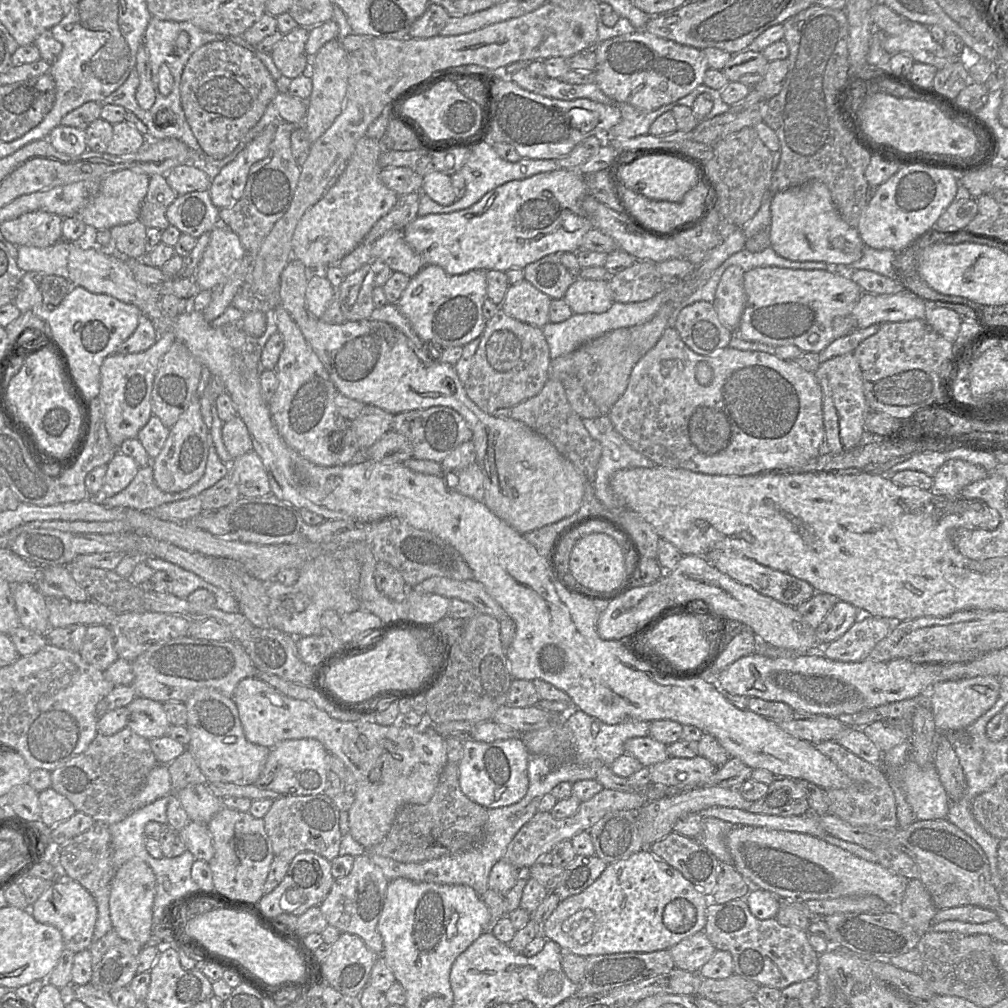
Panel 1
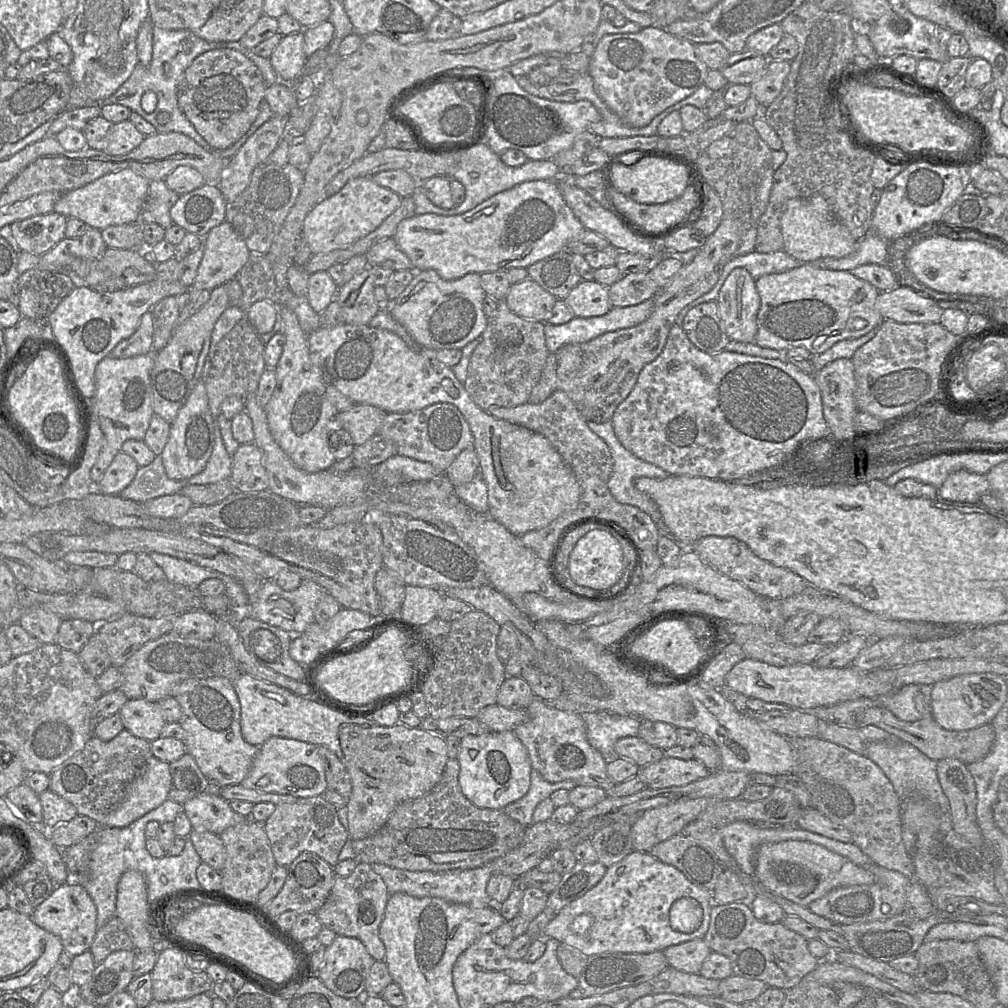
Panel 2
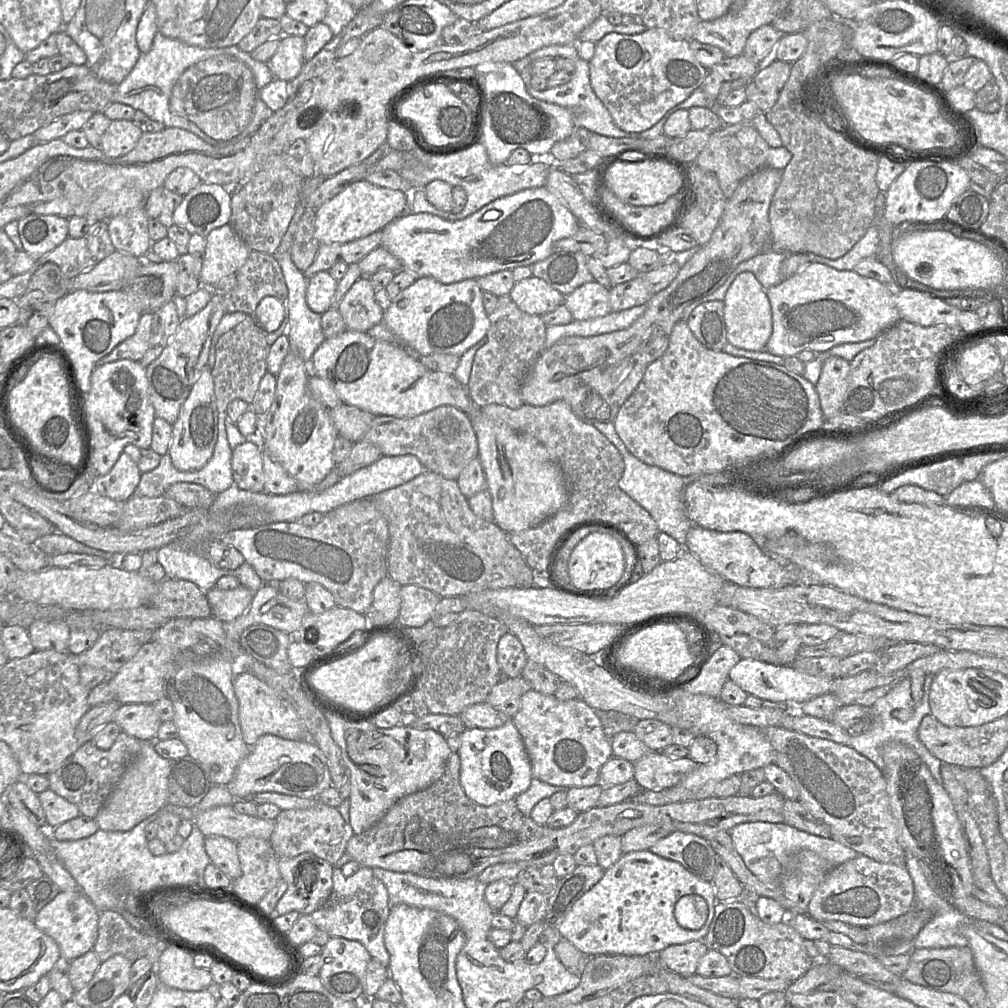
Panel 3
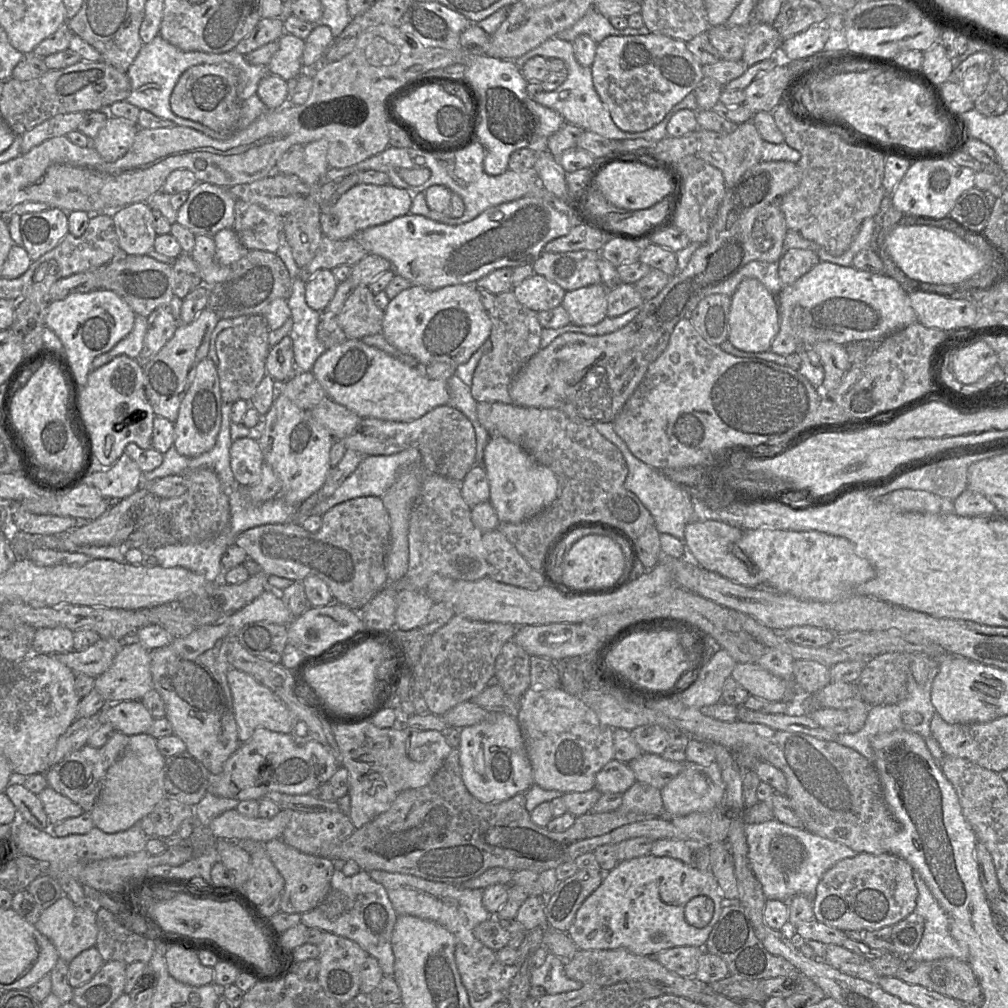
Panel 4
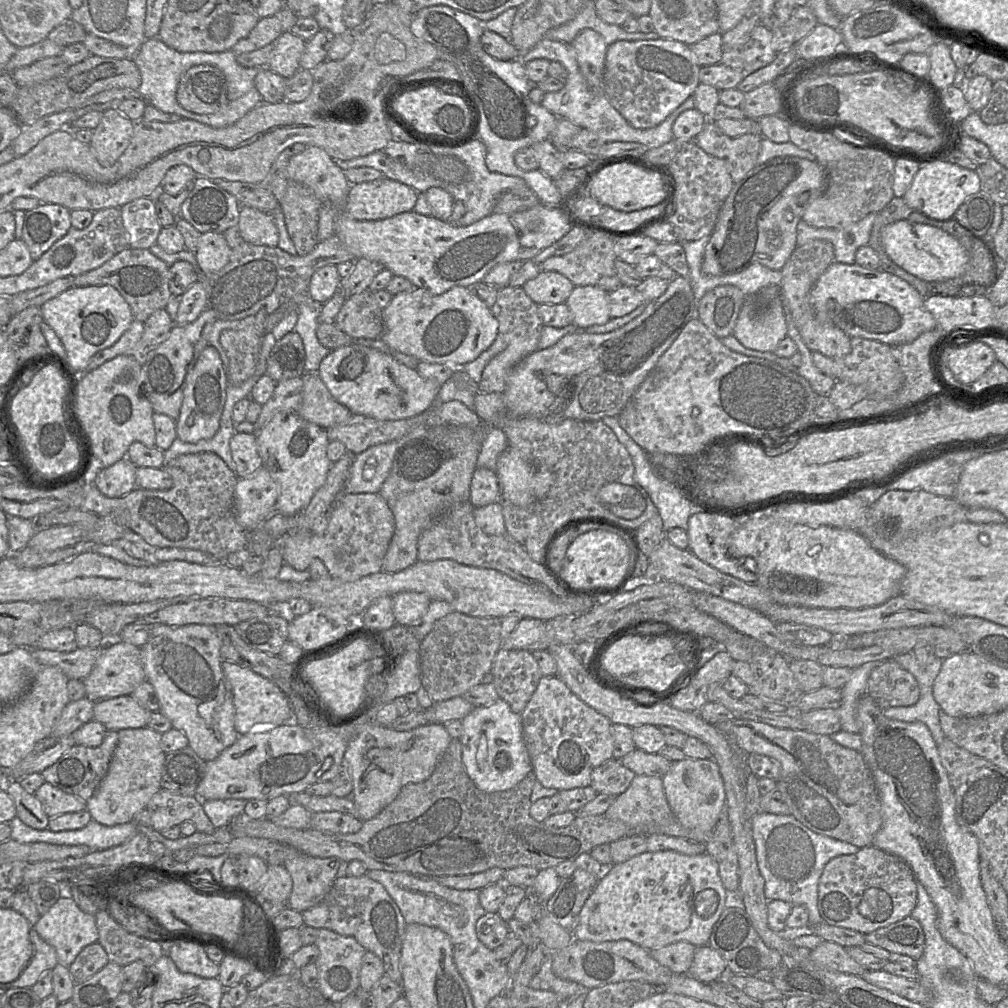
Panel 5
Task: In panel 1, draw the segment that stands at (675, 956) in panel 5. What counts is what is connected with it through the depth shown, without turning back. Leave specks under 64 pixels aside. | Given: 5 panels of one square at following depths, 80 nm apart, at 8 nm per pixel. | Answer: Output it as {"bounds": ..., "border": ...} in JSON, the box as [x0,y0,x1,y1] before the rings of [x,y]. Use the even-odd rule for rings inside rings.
{"bounds":[669,930,716,973],"border":[[[704,930],[683,939],[669,949],[675,967],[691,973],[699,973],[700,968],[712,958],[716,950]]]}

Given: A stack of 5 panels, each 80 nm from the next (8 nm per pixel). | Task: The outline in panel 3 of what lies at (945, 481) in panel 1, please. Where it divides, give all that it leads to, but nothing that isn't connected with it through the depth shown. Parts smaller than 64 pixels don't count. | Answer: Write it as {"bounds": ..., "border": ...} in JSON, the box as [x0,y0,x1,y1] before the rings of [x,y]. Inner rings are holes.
{"bounds":[945,480,994,510],"border":[[[978,480],[964,482],[945,497],[945,504],[953,508],[983,508],[994,510],[989,490]]]}

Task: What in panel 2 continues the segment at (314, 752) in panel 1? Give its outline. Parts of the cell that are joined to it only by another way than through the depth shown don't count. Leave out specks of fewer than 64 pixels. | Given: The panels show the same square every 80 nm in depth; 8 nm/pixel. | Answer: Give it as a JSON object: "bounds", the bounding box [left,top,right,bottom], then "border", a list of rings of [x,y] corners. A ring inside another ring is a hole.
{"bounds":[240,737,327,799],"border":[[[271,737],[258,748],[251,769],[240,784],[258,792],[290,795],[297,799],[323,795],[327,790],[318,746],[281,737]]]}

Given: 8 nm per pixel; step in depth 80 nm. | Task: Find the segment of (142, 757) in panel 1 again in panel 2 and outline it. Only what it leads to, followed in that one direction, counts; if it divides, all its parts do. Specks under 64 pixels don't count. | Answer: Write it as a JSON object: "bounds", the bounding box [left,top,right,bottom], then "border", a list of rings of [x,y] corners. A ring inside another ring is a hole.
{"bounds":[49,729,152,826],"border":[[[127,729],[122,730],[110,741],[102,741],[92,736],[84,748],[52,771],[49,789],[69,801],[78,815],[85,815],[104,826],[104,819],[115,809],[124,796],[126,786],[133,781],[146,761],[152,756],[151,742],[133,735]]]}

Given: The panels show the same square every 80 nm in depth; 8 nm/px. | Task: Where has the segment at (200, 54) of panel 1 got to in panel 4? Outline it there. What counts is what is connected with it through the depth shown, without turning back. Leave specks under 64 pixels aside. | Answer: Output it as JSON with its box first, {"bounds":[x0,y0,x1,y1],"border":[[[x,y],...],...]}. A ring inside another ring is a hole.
{"bounds":[170,63,241,131],"border":[[[227,63],[199,64],[188,68],[179,77],[170,96],[172,112],[213,131],[232,128],[240,117],[241,100],[238,97],[240,75],[239,69]]]}

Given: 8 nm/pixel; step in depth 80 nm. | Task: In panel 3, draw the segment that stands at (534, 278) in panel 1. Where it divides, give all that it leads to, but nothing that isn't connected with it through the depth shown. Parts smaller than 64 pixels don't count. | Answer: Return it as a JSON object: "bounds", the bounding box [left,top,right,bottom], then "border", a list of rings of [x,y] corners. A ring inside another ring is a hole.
{"bounds":[530,251,594,296],"border":[[[554,251],[530,267],[533,276],[567,296],[582,284],[594,281],[587,259],[581,252]]]}

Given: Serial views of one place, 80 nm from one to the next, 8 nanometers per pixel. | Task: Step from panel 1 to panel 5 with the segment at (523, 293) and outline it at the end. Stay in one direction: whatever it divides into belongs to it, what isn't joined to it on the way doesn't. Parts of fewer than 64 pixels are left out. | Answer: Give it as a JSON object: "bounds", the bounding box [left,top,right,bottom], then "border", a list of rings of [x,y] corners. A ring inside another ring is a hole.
{"bounds":[522,270,574,305],"border":[[[544,270],[522,286],[525,293],[538,305],[565,303],[574,287],[564,275]]]}

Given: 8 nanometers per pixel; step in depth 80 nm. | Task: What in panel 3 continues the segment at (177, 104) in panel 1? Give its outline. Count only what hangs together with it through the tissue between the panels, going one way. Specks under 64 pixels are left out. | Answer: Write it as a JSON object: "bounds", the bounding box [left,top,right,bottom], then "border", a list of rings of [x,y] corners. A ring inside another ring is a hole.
{"bounds":[113,31,274,148],"border":[[[157,31],[151,49],[147,53],[141,53],[130,73],[118,84],[117,90],[113,95],[113,102],[127,104],[136,110],[142,111],[151,120],[163,124],[165,128],[175,127],[189,131],[214,147],[224,148],[233,145],[253,135],[261,124],[273,113],[261,98],[258,97],[255,101],[250,123],[237,136],[228,140],[215,140],[209,137],[193,122],[171,113],[169,109],[172,89],[182,73],[195,63],[218,55],[231,55],[246,64],[253,73],[255,85],[258,90],[268,85],[274,79],[269,62],[264,63],[253,59],[250,53],[240,50],[237,45],[224,48],[200,48],[168,38]]]}

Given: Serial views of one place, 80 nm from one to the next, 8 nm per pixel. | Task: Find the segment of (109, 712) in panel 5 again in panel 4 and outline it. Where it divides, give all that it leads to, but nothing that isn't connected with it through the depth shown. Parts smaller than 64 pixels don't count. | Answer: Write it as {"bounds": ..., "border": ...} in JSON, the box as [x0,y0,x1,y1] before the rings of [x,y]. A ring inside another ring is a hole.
{"bounds":[100,700,154,736],"border":[[[142,700],[107,703],[100,715],[102,723],[112,724],[115,731],[127,736],[149,733],[154,720]]]}

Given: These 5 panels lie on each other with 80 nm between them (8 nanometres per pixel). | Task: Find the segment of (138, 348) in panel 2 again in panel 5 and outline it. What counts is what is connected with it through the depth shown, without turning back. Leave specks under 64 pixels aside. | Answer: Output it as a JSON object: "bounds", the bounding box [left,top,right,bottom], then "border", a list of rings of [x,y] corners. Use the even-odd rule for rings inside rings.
{"bounds":[86,320,144,371],"border":[[[133,320],[129,328],[112,346],[97,352],[89,361],[86,371],[91,371],[119,355],[133,355],[134,349],[142,337],[144,323]]]}

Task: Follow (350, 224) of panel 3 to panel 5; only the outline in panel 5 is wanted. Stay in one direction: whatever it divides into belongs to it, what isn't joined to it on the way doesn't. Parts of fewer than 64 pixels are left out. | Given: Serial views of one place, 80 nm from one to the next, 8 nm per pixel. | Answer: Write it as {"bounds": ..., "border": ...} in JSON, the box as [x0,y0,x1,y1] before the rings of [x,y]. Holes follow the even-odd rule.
{"bounds":[345,177,418,221],"border":[[[382,177],[350,186],[345,211],[359,221],[383,220],[413,210],[418,192],[401,182]]]}

